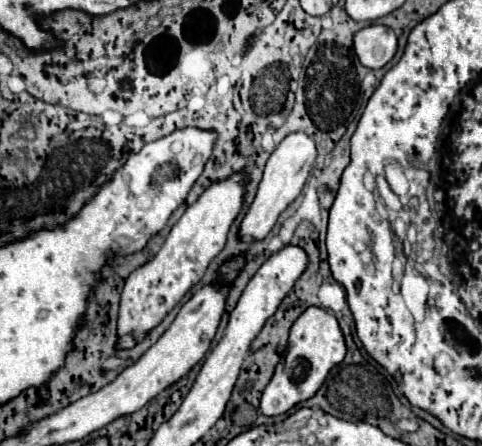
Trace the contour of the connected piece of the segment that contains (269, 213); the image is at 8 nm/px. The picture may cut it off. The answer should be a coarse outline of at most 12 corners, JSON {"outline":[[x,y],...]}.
{"outline":[[307,134],[269,156],[239,238],[263,240],[317,158]]}

